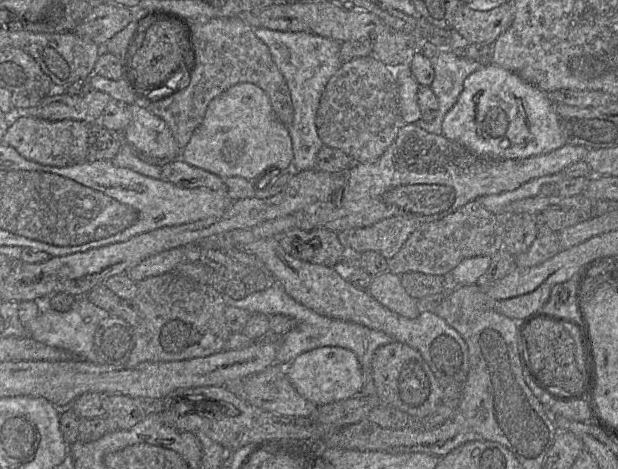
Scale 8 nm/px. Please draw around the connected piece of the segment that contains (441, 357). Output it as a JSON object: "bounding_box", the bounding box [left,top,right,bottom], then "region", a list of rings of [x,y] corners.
{"bounding_box":[243,238,469,389],"region":[[[277,238],[260,239],[243,248],[259,257],[272,273],[274,280],[297,302],[320,315],[357,323],[373,330],[382,331],[391,336],[395,341],[404,343],[416,349],[420,352],[443,389],[445,386],[452,383],[465,383],[469,371],[468,346],[462,336],[436,313],[421,312],[415,319],[408,319],[400,316],[381,305],[368,293],[367,290],[359,289],[353,286],[347,279],[342,278],[333,267],[313,264],[292,257],[284,251]]]}

